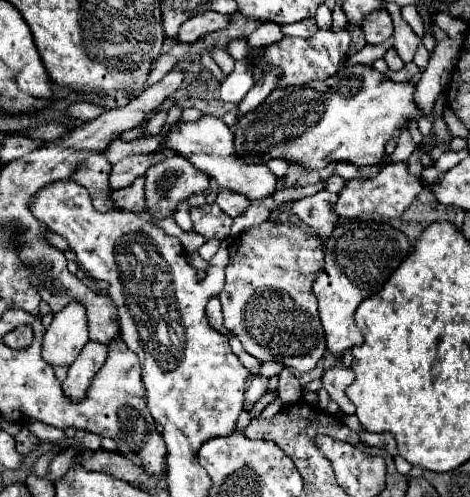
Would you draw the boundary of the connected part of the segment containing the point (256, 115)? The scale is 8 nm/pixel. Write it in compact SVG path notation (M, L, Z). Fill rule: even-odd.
M367 65L343 67L337 75L325 81L313 81L301 87L285 87L275 89L261 103L261 107L249 111L237 119L231 127L235 133L235 151L237 155L251 157L257 155L261 161L269 159L285 159L289 163L297 163L299 167L313 171L327 167L329 163L351 163L355 167L375 165L383 157L383 147L387 139L399 139L403 131L403 123L407 117L419 119L421 113L413 103L415 85L411 83L391 83L383 73Z

